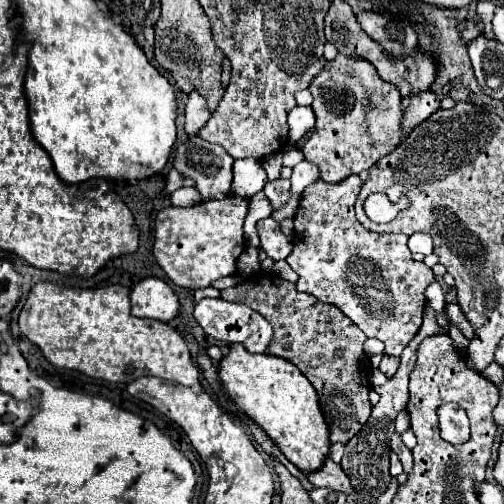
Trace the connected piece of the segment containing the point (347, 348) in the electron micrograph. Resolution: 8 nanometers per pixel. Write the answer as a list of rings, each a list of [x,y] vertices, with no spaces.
[[[259,271],[245,283],[221,291],[221,297],[251,307],[271,323],[275,335],[267,351],[275,357],[291,361],[311,381],[331,429],[329,441],[347,443],[353,435],[357,435],[371,415],[367,385],[371,363],[363,353],[367,337],[361,329],[335,305],[319,303],[313,295],[299,293],[293,283],[267,271]]]

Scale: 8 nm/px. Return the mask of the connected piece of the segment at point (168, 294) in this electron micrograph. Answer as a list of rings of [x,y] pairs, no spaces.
[[[149,277],[135,285],[131,293],[131,313],[135,317],[149,317],[167,323],[179,315],[179,299],[163,279]]]

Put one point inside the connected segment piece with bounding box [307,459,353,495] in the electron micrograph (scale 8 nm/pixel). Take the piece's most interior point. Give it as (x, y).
(331, 475)

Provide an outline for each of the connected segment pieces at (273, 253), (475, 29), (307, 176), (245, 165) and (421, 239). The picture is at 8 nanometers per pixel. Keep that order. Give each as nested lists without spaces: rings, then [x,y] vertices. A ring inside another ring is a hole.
[[[271,217],[267,219],[259,219],[257,221],[257,231],[261,237],[261,249],[267,253],[267,257],[271,257],[273,261],[279,259],[287,259],[287,255],[293,251],[291,247],[291,239],[285,237],[279,231],[279,223]]]
[[[465,19],[457,29],[461,31],[461,37],[463,37],[463,41],[465,41],[465,43],[469,43],[469,41],[477,39],[477,37],[483,33],[483,31],[481,31],[481,27],[479,27],[473,19]]]
[[[301,161],[299,165],[293,167],[293,175],[291,175],[291,199],[287,203],[287,207],[283,211],[275,211],[275,219],[293,219],[293,213],[297,209],[299,203],[299,193],[309,185],[315,183],[315,179],[319,179],[319,169],[309,163],[309,161]]]
[[[237,159],[233,163],[231,191],[239,197],[249,199],[267,183],[267,173],[259,159]]]
[[[413,233],[409,237],[409,249],[413,253],[423,253],[423,255],[431,255],[433,253],[433,239],[427,233]]]

